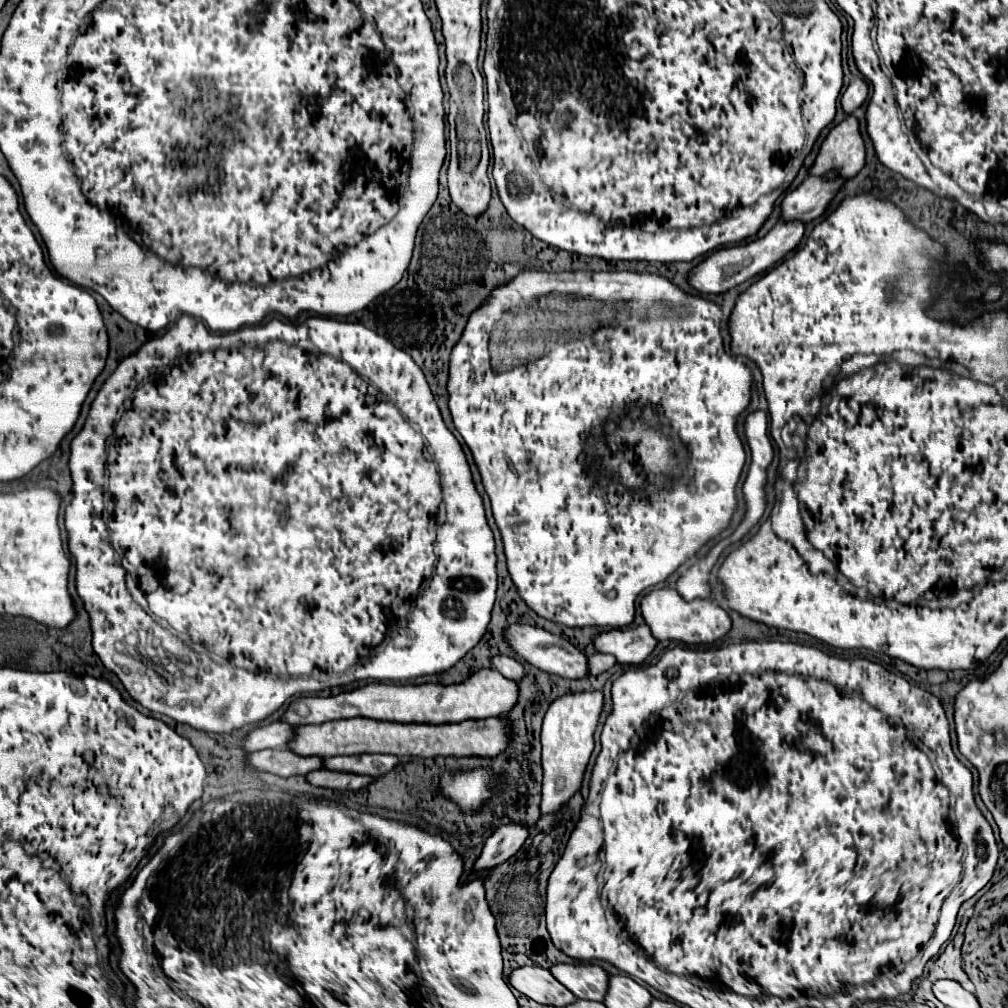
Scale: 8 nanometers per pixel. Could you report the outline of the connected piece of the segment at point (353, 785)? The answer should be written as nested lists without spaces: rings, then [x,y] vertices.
[[[327,768],[307,774],[307,780],[315,786],[325,786],[325,788],[333,788],[333,790],[361,790],[361,788],[369,786],[371,782],[375,782],[373,776],[337,772],[337,770],[327,770]]]

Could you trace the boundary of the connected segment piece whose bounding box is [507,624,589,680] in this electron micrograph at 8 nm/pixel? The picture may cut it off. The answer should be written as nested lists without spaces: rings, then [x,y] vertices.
[[[513,624],[509,630],[507,630],[507,642],[511,644],[511,648],[529,664],[533,664],[535,668],[543,670],[543,672],[551,672],[551,674],[557,674],[561,678],[573,678],[573,680],[579,680],[579,678],[587,678],[589,676],[589,662],[587,662],[587,656],[577,650],[571,642],[559,638],[559,636],[553,636],[551,632],[545,632],[541,628],[535,628],[535,626],[523,626],[523,624]]]

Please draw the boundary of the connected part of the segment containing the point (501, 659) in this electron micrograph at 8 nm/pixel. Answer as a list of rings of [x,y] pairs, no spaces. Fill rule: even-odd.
[[[497,656],[497,658],[493,658],[493,668],[497,668],[503,676],[507,676],[507,678],[511,678],[515,682],[525,678],[525,674],[527,674],[525,666],[521,662],[517,662],[515,658],[509,658],[509,656]]]

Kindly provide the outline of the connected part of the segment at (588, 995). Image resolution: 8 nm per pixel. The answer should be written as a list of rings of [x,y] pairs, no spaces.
[[[555,964],[551,974],[577,998],[585,1000],[601,1002],[609,986],[609,974],[599,964]]]

